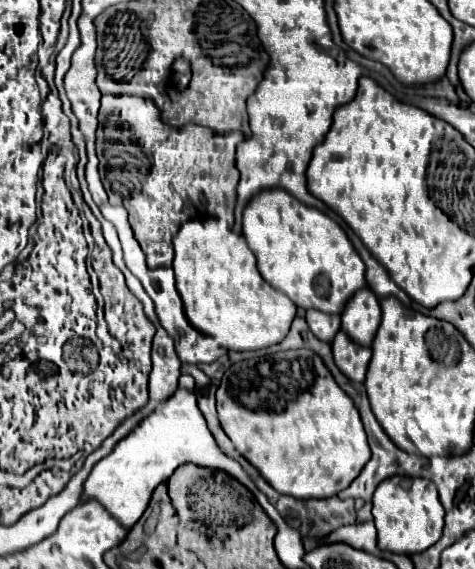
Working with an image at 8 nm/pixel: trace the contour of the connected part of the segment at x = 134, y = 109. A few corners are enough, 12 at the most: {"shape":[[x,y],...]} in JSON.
{"shape":[[102,95],[108,199],[150,269],[182,219],[234,225],[240,131]]}

